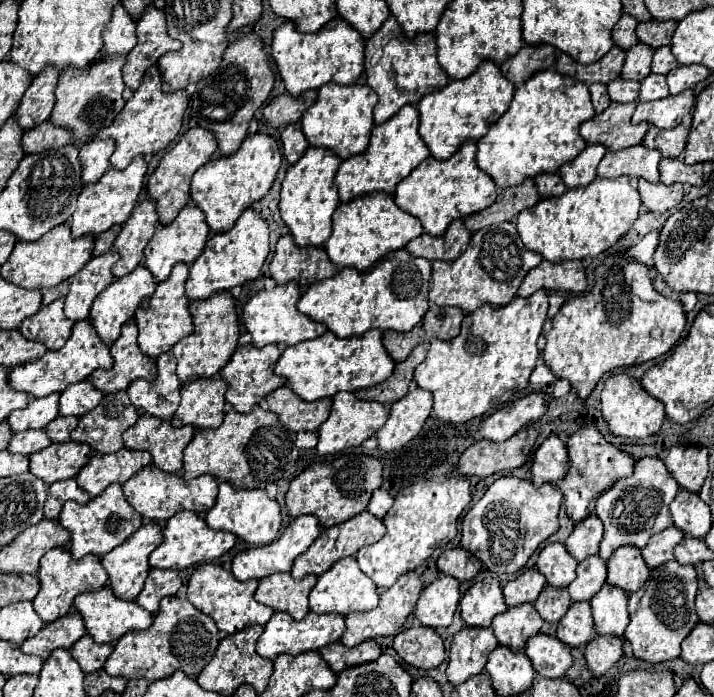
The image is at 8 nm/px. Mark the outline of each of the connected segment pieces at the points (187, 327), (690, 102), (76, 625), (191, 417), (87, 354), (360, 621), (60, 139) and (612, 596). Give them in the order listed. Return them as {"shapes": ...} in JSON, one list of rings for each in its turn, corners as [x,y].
{"shapes":[[[[175,264],[169,278],[157,284],[157,290],[153,292],[153,296],[145,298],[147,306],[137,308],[137,312],[135,312],[135,324],[139,328],[139,338],[137,338],[139,346],[151,358],[157,358],[159,354],[171,350],[171,346],[175,342],[179,342],[183,336],[193,332],[193,324],[191,324],[191,316],[189,316],[189,298],[185,296],[187,276],[189,276],[189,266]]],[[[685,90],[677,96],[669,94],[667,98],[661,98],[657,102],[639,102],[637,110],[633,114],[633,124],[649,122],[657,128],[673,128],[681,124],[683,116],[689,114],[695,106],[695,92]]],[[[71,612],[67,616],[57,618],[55,622],[49,622],[37,632],[37,636],[25,640],[21,644],[21,650],[25,654],[35,654],[43,660],[49,658],[49,654],[57,648],[71,648],[81,636],[85,634],[85,622],[79,612]]],[[[221,376],[213,378],[197,378],[197,380],[187,380],[181,384],[181,404],[171,420],[173,426],[185,426],[191,424],[193,428],[217,428],[223,422],[225,416],[225,392],[227,384]]],[[[81,320],[81,322],[75,322],[73,332],[63,348],[47,350],[45,356],[39,358],[37,362],[19,364],[15,370],[11,370],[9,384],[15,390],[23,390],[35,398],[41,398],[41,396],[49,396],[53,392],[61,394],[69,384],[87,380],[93,370],[97,370],[97,368],[109,370],[111,366],[113,366],[113,356],[109,352],[109,346],[101,342],[101,338],[97,336],[97,332],[89,320]]],[[[415,570],[403,574],[391,588],[381,592],[381,602],[379,602],[377,608],[373,608],[369,612],[347,614],[347,630],[341,636],[341,642],[351,648],[351,646],[357,646],[359,642],[375,638],[375,636],[387,636],[387,634],[401,632],[407,616],[415,610],[415,604],[417,604],[417,598],[419,598],[421,590],[423,590],[423,580],[419,578],[419,574]]],[[[45,120],[39,126],[25,130],[21,144],[23,144],[25,154],[33,154],[33,152],[37,154],[49,148],[71,144],[71,142],[73,142],[73,132],[69,132],[67,128],[57,128],[51,120]]],[[[603,584],[603,588],[591,598],[591,610],[597,634],[621,636],[629,624],[627,614],[629,594],[617,586]]]]}

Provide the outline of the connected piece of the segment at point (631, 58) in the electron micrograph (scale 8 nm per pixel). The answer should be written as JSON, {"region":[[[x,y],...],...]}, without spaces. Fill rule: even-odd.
{"region":[[[635,44],[631,50],[627,50],[627,58],[623,64],[621,78],[625,80],[643,80],[651,72],[651,60],[653,60],[653,48],[647,44]]]}

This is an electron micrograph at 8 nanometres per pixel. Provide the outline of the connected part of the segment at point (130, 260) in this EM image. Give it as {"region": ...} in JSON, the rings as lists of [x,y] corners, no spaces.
{"region":[[[153,198],[143,200],[129,220],[125,222],[123,230],[115,238],[115,248],[119,252],[119,260],[113,266],[113,276],[125,276],[129,274],[137,264],[143,260],[143,250],[151,236],[155,234],[155,228],[159,226],[159,216],[155,210],[157,202]]]}

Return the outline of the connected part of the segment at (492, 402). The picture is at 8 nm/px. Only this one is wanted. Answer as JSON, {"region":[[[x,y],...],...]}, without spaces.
{"region":[[[539,290],[529,298],[515,296],[509,304],[491,308],[489,304],[477,308],[467,314],[461,326],[459,336],[453,340],[433,340],[429,344],[427,358],[415,368],[417,386],[433,392],[433,412],[439,420],[445,422],[467,422],[471,418],[489,414],[501,406],[505,406],[515,392],[523,390],[529,384],[529,376],[537,364],[539,350],[537,338],[543,330],[543,322],[547,318],[547,290]]]}

